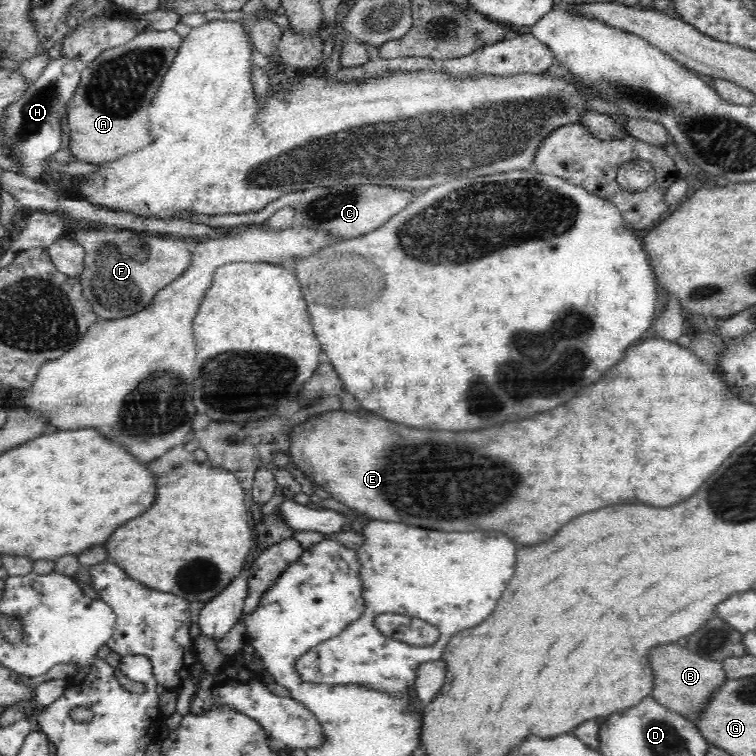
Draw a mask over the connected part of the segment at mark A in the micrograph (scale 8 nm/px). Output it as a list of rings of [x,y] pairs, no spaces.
[[[174,29],[146,30],[126,44],[101,52],[82,71],[80,84],[67,106],[69,150],[73,160],[108,164],[128,152],[138,152],[152,142],[148,108],[182,41]]]

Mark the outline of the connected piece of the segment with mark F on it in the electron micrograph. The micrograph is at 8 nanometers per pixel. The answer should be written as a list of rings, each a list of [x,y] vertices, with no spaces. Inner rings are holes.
[[[109,227],[102,230],[80,230],[76,242],[85,250],[85,268],[79,276],[83,295],[92,305],[99,320],[121,319],[140,312],[154,295],[188,270],[191,264],[191,245],[188,239],[157,236],[143,231]]]

